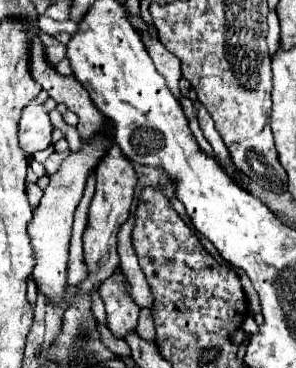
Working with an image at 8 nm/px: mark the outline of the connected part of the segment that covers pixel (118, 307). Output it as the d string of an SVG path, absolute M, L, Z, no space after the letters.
M118 268L108 280L104 280L104 284L100 284L98 292L104 300L106 318L108 318L108 326L112 330L112 334L122 338L130 330L134 330L140 308L130 296L130 288L122 274L122 268Z

